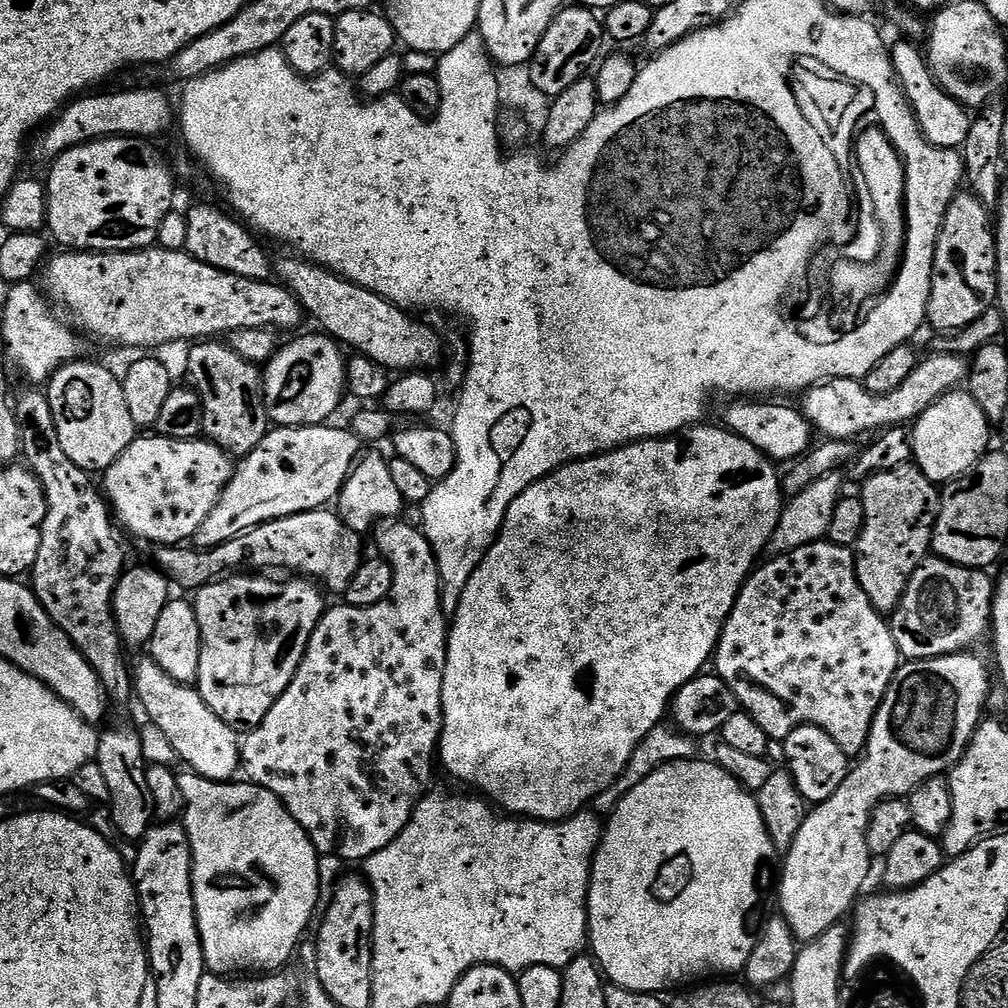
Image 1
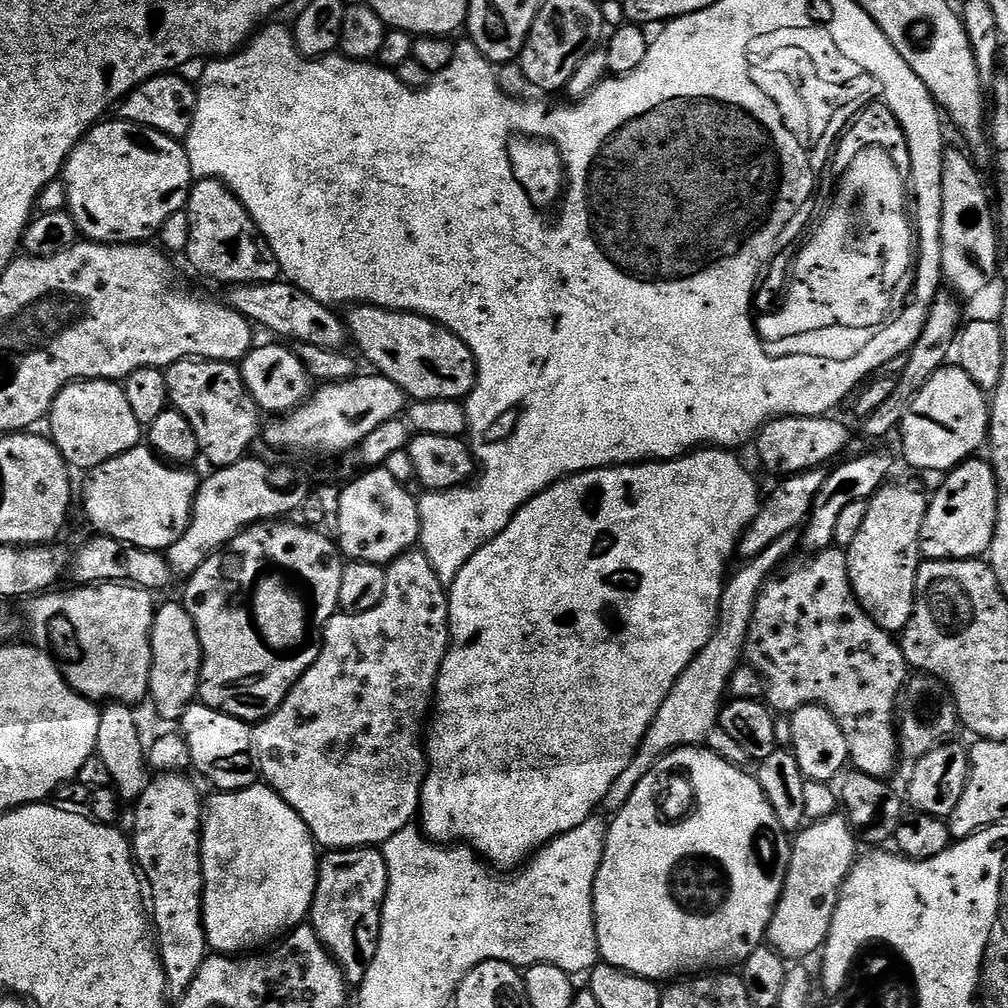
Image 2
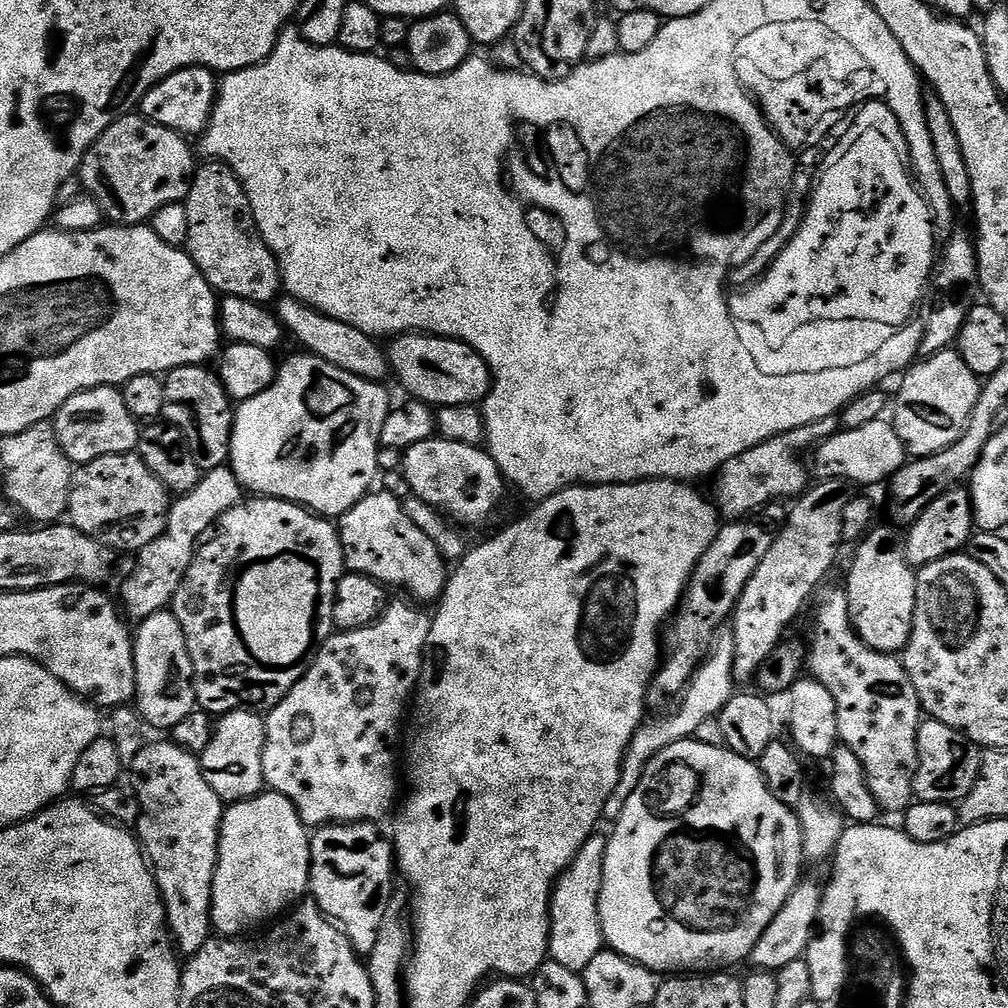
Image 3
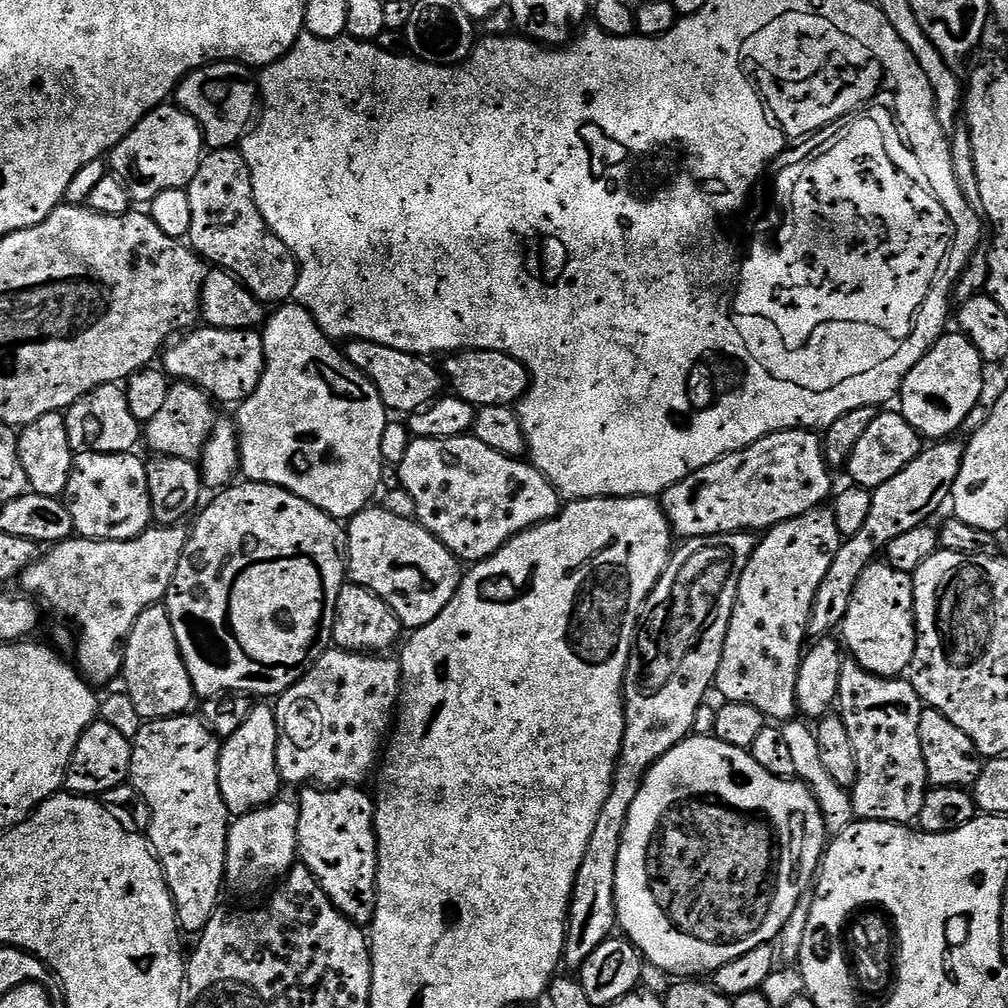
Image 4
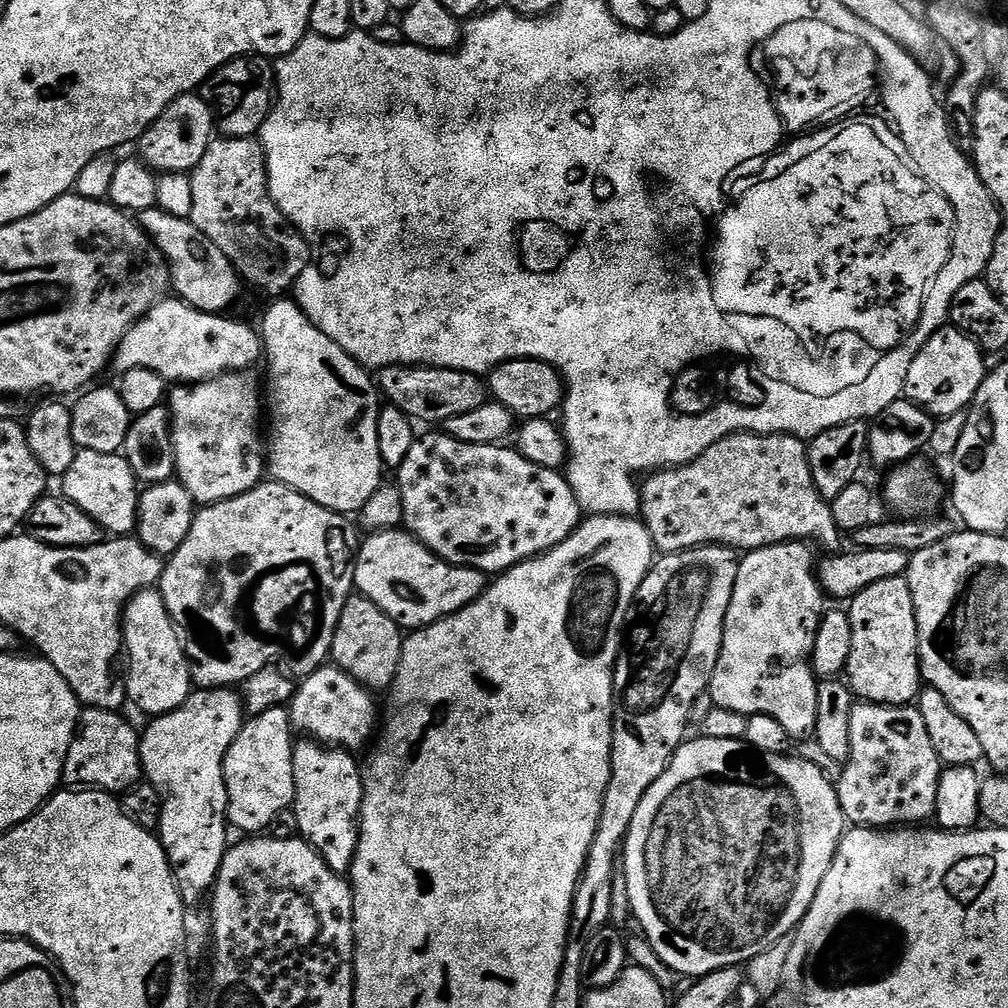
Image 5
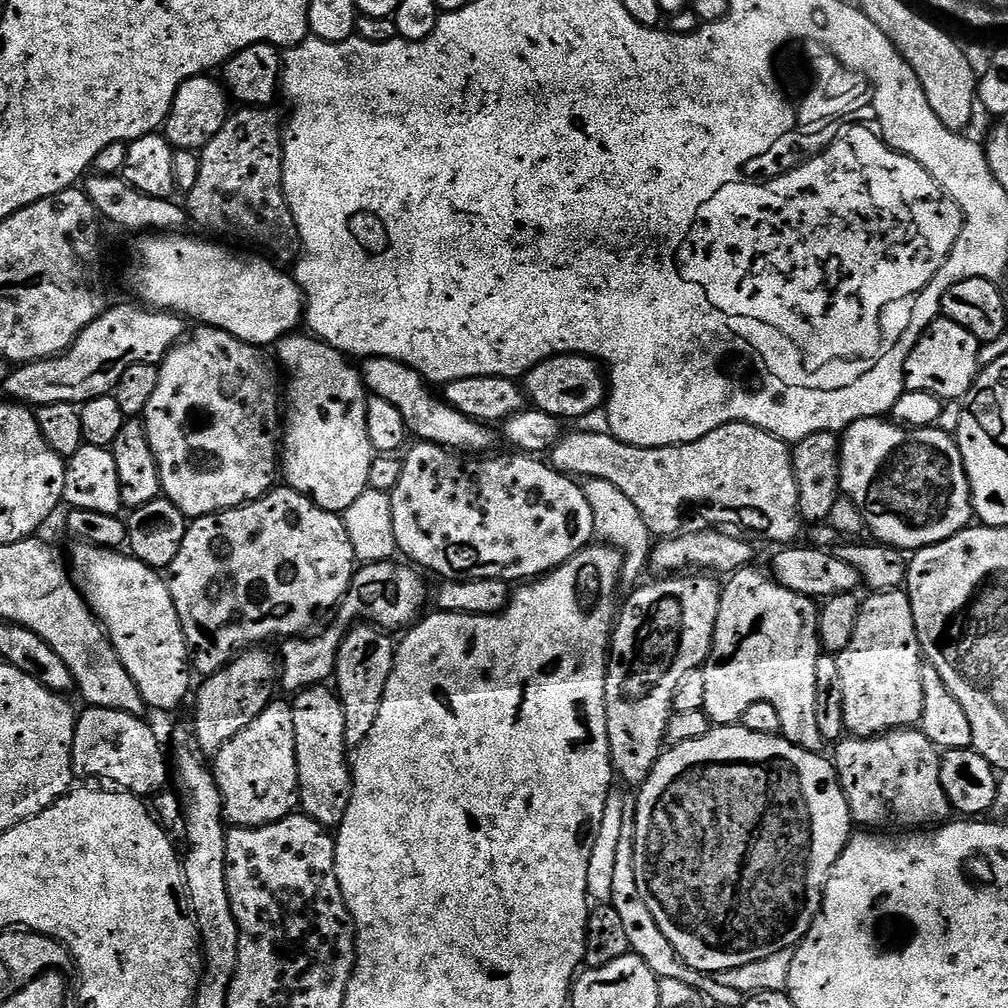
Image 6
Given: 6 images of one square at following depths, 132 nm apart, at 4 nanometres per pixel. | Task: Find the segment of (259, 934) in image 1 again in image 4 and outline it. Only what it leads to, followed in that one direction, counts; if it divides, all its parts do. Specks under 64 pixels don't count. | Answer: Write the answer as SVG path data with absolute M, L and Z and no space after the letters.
M273 802L264 808L235 817L228 830L226 850L226 880L236 888L252 888L267 880L279 881L288 875L298 860L296 839L298 838L299 807L295 803Z

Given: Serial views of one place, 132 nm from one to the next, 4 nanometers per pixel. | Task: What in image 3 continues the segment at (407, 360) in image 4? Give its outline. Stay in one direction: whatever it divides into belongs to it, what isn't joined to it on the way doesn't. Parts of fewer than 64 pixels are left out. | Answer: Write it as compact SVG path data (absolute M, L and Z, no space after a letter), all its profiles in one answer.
M281 299L275 305L274 311L276 319L284 325L285 333L291 339L293 336L300 346L313 355L320 356L323 360L354 374L358 378L373 382L387 381L387 376L390 376L390 361L385 349L383 347L380 349L381 341L377 337L366 334L346 322L338 322L338 318L323 316L317 308L312 308L301 300L287 299Z

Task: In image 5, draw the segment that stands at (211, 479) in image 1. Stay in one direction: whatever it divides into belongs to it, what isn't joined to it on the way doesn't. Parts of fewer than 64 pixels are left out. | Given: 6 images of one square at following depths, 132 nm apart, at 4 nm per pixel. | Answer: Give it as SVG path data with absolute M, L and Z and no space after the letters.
M81 448L77 451L70 470L66 470L62 484L64 499L74 502L78 510L86 510L86 514L90 514L94 522L101 524L105 533L113 537L135 533L141 489L138 487L134 470L130 470L123 455L114 452L98 454L98 450Z

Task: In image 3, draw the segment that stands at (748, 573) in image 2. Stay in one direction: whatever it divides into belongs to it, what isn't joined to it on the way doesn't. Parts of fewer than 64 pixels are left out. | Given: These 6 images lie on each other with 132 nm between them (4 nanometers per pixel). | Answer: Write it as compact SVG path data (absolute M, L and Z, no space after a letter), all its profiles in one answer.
M724 638L704 659L704 663L696 669L696 673L692 675L692 681L684 689L684 695L679 697L678 703L671 709L673 712L669 716L662 717L661 720L649 719L640 725L630 742L628 751L624 753L624 765L620 771L618 786L614 786L614 794L610 794L610 798L606 798L603 819L608 822L617 820L622 814L622 806L626 806L626 802L630 802L630 794L634 794L645 766L671 744L693 739L698 726L702 726L702 722L706 722L706 718L719 717L726 702L730 702L730 698L737 688L738 681L734 678L734 648L731 639Z

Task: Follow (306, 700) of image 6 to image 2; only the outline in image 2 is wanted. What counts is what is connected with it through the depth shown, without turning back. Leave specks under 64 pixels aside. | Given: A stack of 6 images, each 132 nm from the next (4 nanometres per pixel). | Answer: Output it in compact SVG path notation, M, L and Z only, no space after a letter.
M375 848L328 850L319 857L316 893L310 913L310 927L324 943L349 985L359 986L378 950L381 906L388 889L388 871L383 851Z

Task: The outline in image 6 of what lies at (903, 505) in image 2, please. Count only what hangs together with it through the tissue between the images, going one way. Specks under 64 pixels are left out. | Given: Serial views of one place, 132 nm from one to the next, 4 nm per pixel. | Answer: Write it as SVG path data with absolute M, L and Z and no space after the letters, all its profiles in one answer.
M897 590L895 592L878 592L869 595L869 600L865 599L860 606L860 613L858 614L858 622L856 623L856 632L852 636L852 642L848 647L840 651L836 656L838 662L838 670L842 678L842 686L844 687L844 726L845 729L853 737L867 738L870 736L883 736L884 733L901 728L910 728L919 725L922 718L922 710L924 709L924 691L922 690L922 674L920 673L922 667L922 653L920 651L920 643L918 642L918 634L914 626L914 614L910 606L910 598L907 591Z

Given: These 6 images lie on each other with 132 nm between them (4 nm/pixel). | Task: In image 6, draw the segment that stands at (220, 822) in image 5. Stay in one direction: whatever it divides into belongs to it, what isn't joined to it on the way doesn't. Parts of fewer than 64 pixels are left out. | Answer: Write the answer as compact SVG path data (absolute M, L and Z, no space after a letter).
M249 650L243 656L236 657L227 668L207 677L204 685L197 690L194 740L201 753L219 752L226 742L246 730L246 726L250 726L250 722L254 722L273 699L272 684L274 688L278 680L278 664L273 653L271 656L264 651L268 650Z

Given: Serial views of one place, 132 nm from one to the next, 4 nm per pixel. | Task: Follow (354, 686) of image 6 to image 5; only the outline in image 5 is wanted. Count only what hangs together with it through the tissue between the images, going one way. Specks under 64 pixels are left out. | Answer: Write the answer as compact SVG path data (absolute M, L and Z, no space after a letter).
M353 594L348 597L346 606L342 606L342 618L336 627L330 660L364 688L376 694L380 691L383 693L391 689L396 681L405 639L400 625L395 624L378 606L374 606L374 602Z

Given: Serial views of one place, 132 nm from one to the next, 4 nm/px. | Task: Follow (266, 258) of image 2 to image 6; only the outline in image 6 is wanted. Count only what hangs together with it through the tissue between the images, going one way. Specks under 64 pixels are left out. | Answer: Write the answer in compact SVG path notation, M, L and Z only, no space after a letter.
M271 107L239 109L240 113L229 115L228 121L210 138L210 142L199 153L200 169L194 190L186 193L186 211L191 223L201 224L220 236L233 236L260 248L269 248L281 265L288 266L301 255L302 245L294 214L284 197L284 133L282 120L272 113Z

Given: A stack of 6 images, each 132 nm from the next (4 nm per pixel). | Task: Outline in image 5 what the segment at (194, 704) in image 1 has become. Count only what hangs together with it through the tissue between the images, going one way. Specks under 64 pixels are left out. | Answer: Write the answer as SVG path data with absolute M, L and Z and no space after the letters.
M287 707L266 710L251 717L240 729L224 759L228 791L228 822L240 834L260 834L296 803L292 750L294 729Z

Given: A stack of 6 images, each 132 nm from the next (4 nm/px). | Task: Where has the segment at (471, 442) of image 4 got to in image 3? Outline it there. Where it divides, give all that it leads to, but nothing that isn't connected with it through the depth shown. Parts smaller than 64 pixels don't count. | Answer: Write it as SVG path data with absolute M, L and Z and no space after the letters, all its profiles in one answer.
M433 438L418 442L418 446L410 446L404 452L403 476L412 487L411 495L415 499L439 508L445 517L465 529L486 523L499 510L506 489L504 475L488 451L474 444L443 438Z

